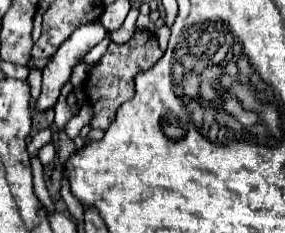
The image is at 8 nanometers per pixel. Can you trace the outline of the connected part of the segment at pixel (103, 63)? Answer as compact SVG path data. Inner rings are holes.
M136 28L130 42L126 42L122 46L116 46L116 44L108 46L106 54L94 64L94 68L88 72L88 78L84 82L84 90L86 90L88 100L92 104L92 110L94 110L94 118L90 122L90 128L106 130L112 124L118 106L134 96L136 74L152 68L160 60L160 56L162 56L162 52L158 48L156 36L152 32L140 30L140 28Z

